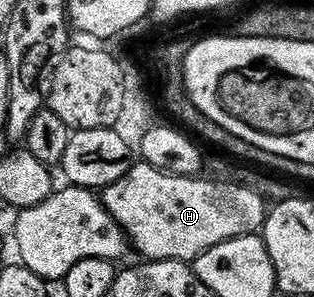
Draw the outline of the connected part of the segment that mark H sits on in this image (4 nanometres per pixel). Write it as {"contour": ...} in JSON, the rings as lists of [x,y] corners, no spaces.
{"contour":[[[134,163],[131,164],[127,173],[120,175],[120,179],[116,179],[116,183],[108,183],[100,190],[100,200],[102,206],[112,215],[112,219],[116,219],[118,226],[126,232],[127,242],[132,246],[132,249],[142,253],[138,255],[151,261],[185,261],[190,263],[193,262],[195,257],[200,256],[204,251],[208,251],[208,247],[216,247],[216,243],[224,243],[224,239],[236,239],[240,235],[258,233],[266,220],[268,212],[267,202],[262,202],[262,197],[256,190],[249,189],[246,185],[237,185],[234,181],[209,181],[208,178],[202,176],[181,177],[180,175],[165,173],[145,163]]]}

